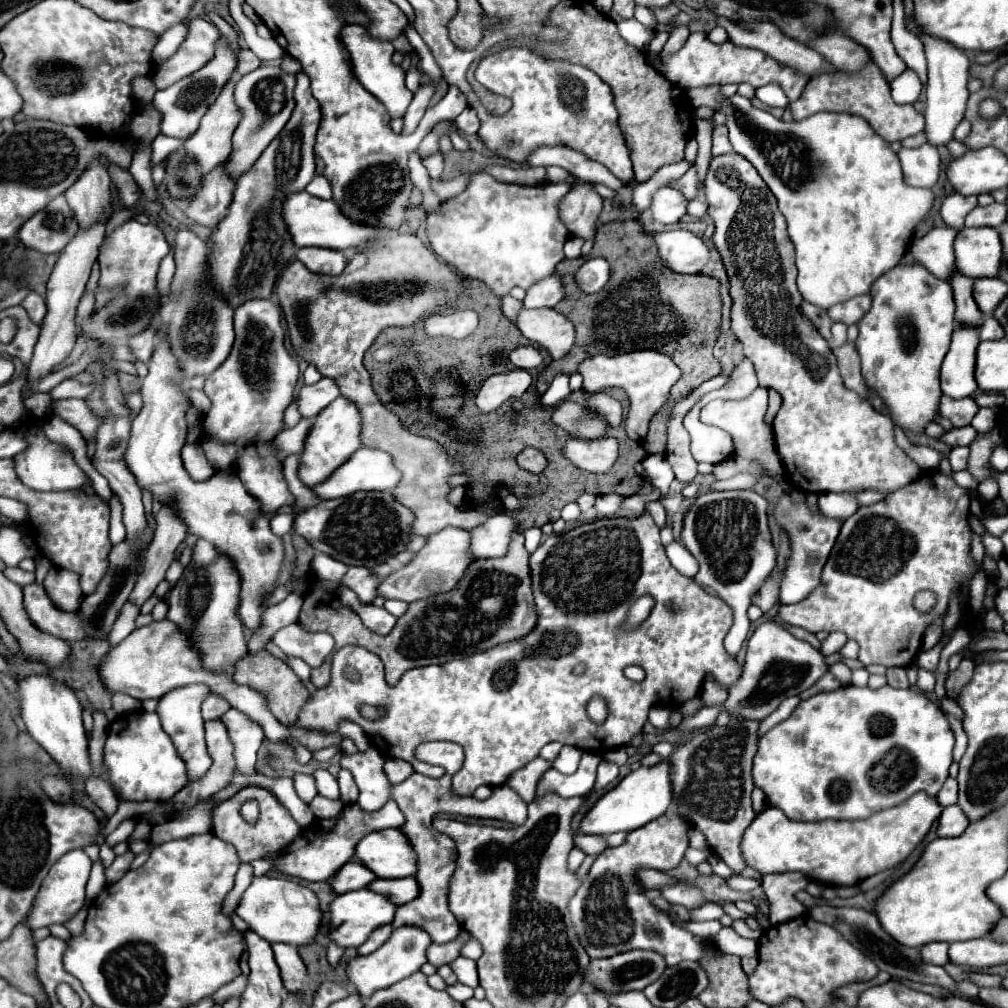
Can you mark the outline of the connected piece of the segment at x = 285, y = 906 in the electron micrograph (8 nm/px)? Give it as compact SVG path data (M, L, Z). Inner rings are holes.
M254 876L252 884L242 894L236 914L248 924L248 930L256 932L268 942L284 942L292 946L302 946L312 942L320 926L320 906L312 890L276 876Z

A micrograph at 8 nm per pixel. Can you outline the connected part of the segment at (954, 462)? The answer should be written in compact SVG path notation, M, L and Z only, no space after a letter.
M956 446L950 452L950 466L952 470L964 470L968 462L968 448L966 446Z

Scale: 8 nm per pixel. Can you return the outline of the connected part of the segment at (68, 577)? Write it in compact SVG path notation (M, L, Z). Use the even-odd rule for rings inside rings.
M52 566L44 580L44 588L58 608L78 610L82 602L82 590L80 590L80 580L76 572Z

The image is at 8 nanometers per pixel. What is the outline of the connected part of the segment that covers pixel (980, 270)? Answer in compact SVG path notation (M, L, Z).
M964 228L954 240L956 270L968 278L992 278L998 274L1002 244L994 228Z

